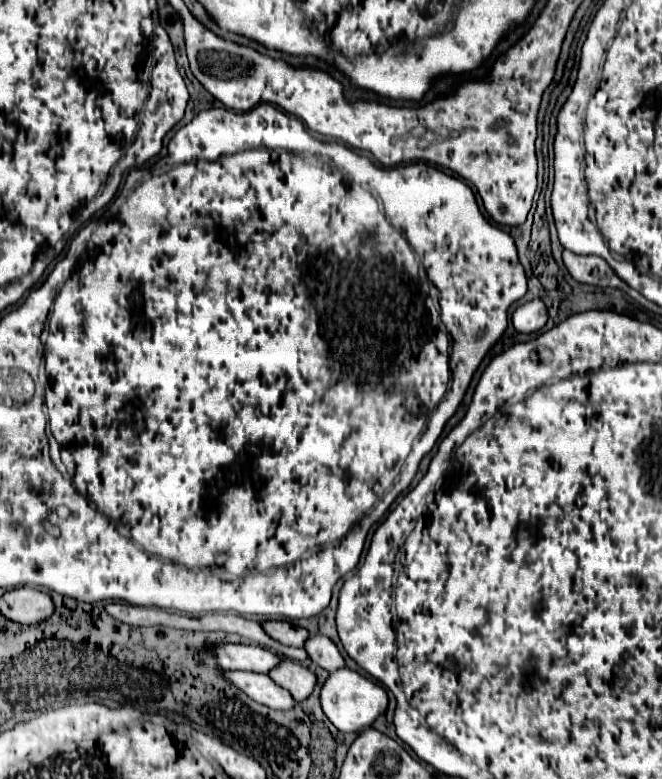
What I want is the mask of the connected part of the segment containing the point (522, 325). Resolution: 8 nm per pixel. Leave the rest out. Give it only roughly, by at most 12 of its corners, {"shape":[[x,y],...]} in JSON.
{"shape":[[539,299],[519,305],[513,325],[535,333],[547,323],[547,307]]}

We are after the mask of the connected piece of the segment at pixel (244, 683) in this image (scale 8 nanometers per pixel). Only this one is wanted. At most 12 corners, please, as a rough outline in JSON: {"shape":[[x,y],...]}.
{"shape":[[221,671],[221,677],[271,709],[293,697],[265,673]]}

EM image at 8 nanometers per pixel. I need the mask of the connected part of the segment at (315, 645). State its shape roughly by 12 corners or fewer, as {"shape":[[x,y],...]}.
{"shape":[[325,635],[305,641],[309,659],[325,671],[345,667],[335,643]]}

